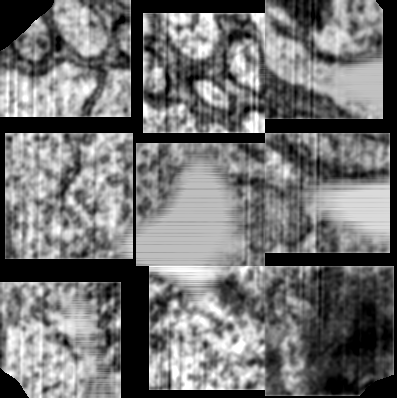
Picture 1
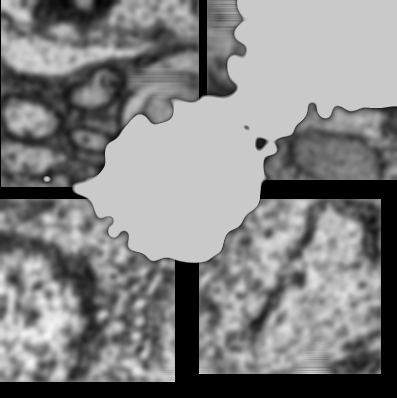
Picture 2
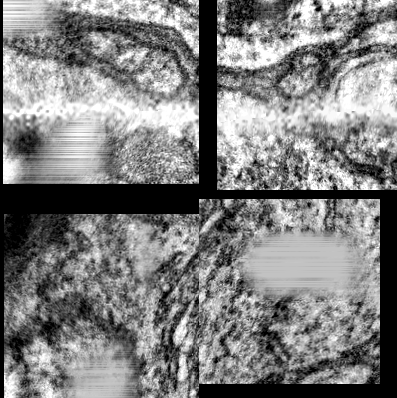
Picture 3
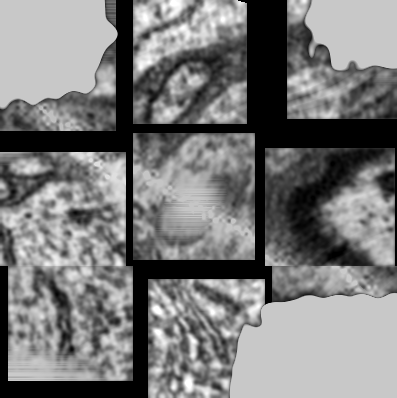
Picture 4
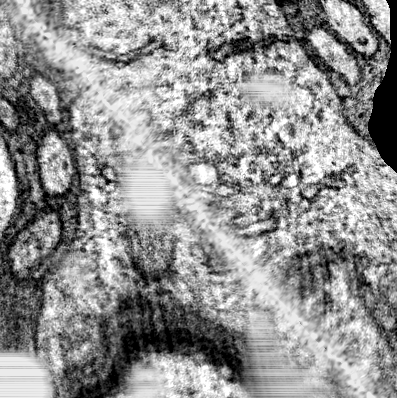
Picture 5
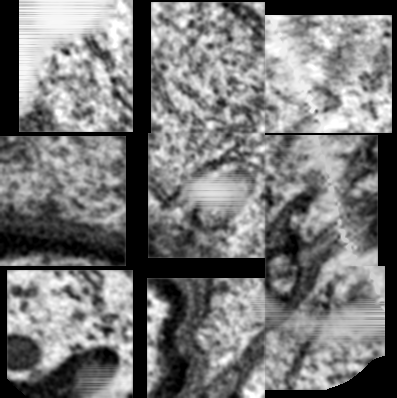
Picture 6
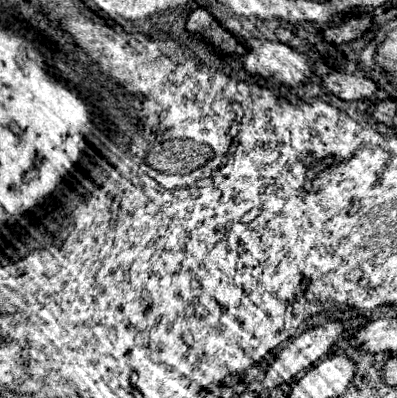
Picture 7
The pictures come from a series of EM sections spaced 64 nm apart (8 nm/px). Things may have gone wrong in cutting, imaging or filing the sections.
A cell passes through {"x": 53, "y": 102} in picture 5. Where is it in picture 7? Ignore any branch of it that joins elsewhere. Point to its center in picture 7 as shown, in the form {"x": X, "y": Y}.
{"x": 347, "y": 87}

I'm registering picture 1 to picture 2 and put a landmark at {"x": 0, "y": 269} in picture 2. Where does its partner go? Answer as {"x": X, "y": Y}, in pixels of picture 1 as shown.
{"x": 259, "y": 362}

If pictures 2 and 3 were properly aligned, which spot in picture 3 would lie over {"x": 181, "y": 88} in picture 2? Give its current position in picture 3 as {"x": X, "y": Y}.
{"x": 370, "y": 63}

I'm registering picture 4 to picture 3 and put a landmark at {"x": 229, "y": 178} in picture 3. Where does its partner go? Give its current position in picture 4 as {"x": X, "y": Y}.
{"x": 153, "y": 217}

